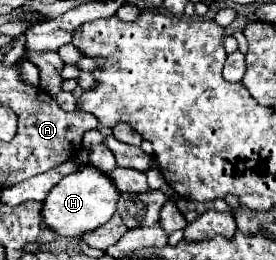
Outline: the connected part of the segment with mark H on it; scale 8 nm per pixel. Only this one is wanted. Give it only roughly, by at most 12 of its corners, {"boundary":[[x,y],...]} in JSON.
{"boundary":[[102,171],[64,177],[42,205],[62,237],[82,237],[116,213],[118,189]]}

